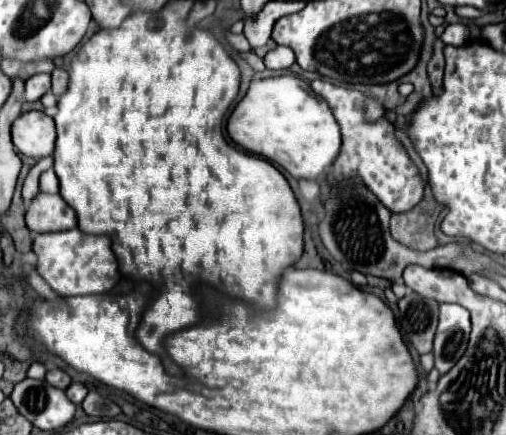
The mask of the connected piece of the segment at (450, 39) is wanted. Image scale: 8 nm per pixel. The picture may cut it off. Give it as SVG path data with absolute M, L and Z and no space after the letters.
M454 23L444 29L444 43L446 45L464 45L468 39L468 27L464 23Z

